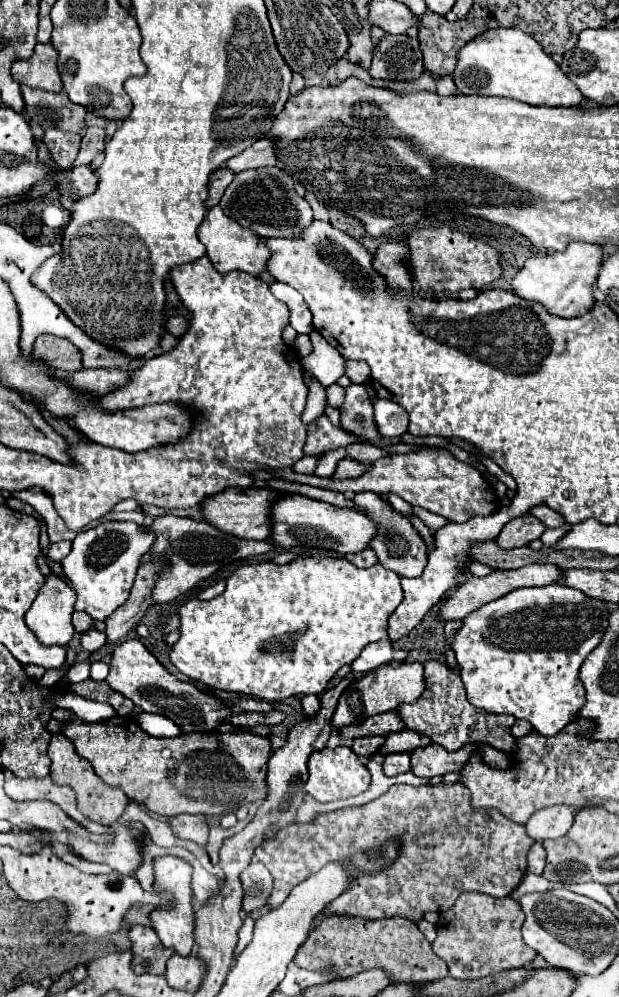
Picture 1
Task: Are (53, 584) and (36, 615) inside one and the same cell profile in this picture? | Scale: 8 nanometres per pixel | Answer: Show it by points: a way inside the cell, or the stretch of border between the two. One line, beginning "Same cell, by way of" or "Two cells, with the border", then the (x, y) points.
Same cell, by way of (46, 599)

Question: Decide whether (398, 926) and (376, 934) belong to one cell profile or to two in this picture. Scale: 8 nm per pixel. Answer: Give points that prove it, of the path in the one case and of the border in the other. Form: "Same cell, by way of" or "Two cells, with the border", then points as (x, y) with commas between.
Same cell, by way of (385, 931)

